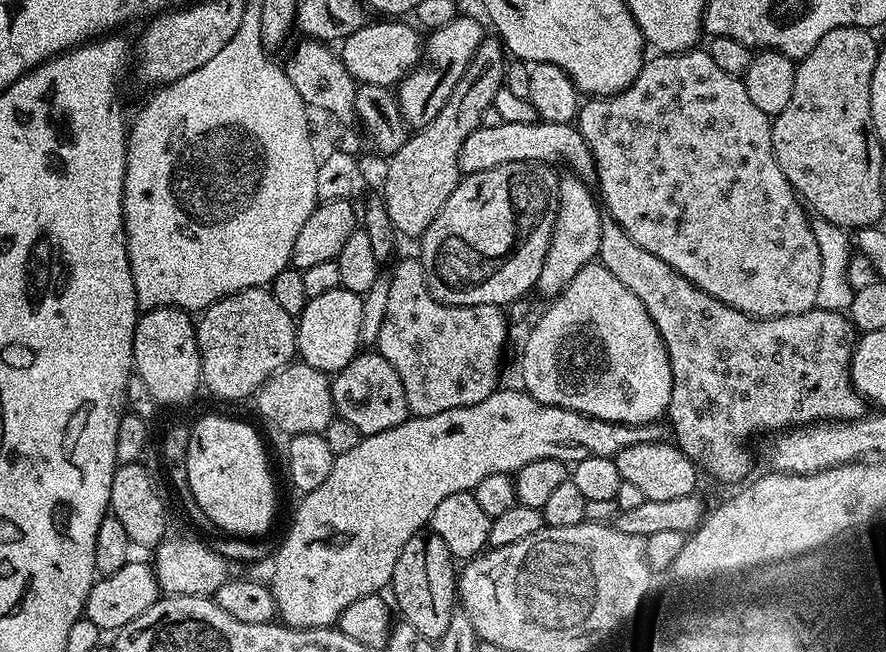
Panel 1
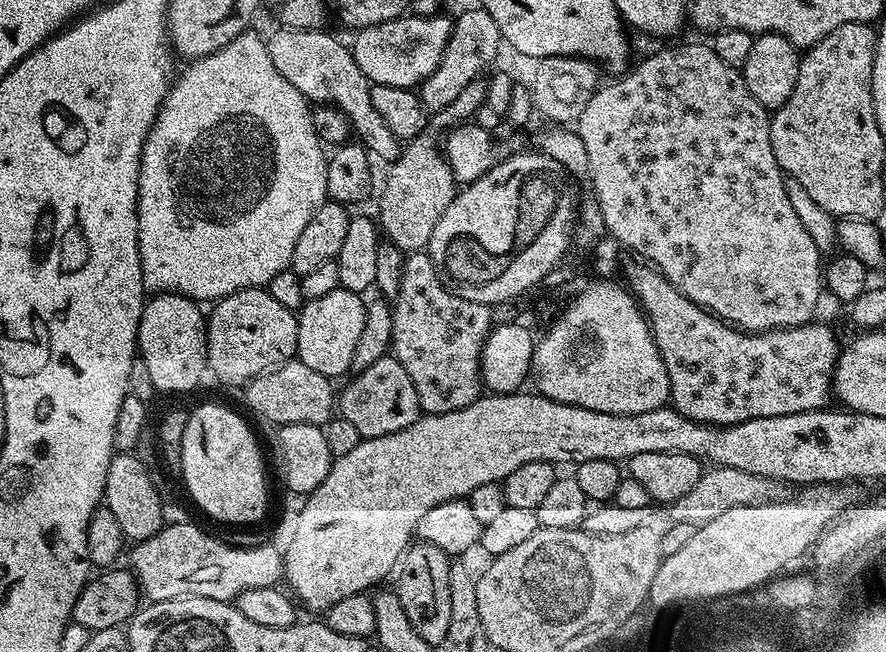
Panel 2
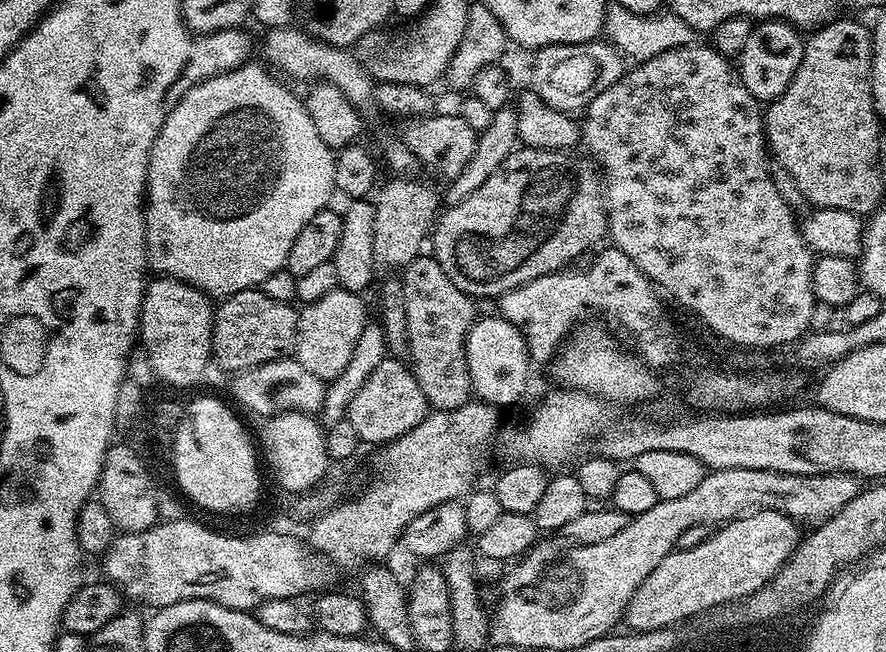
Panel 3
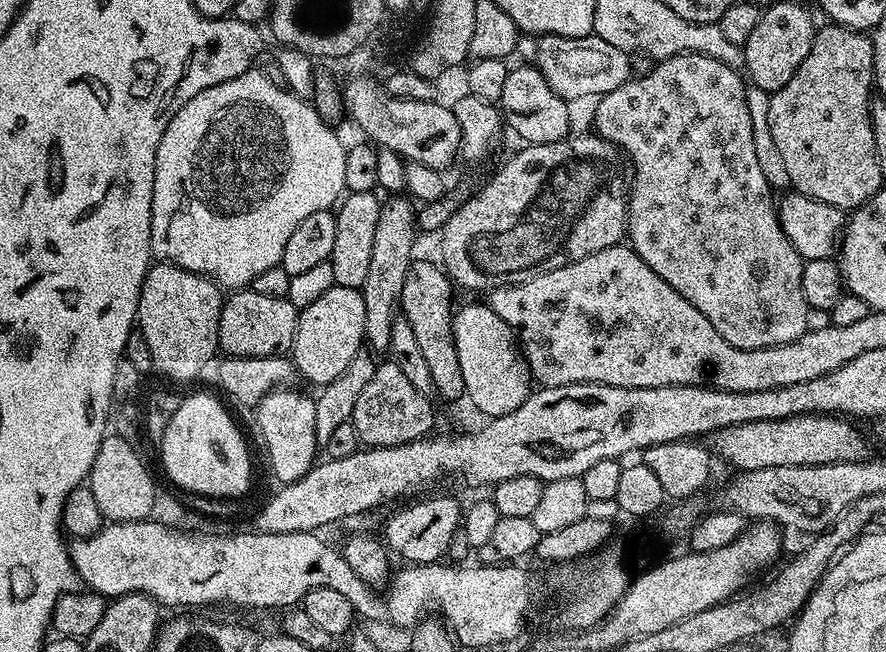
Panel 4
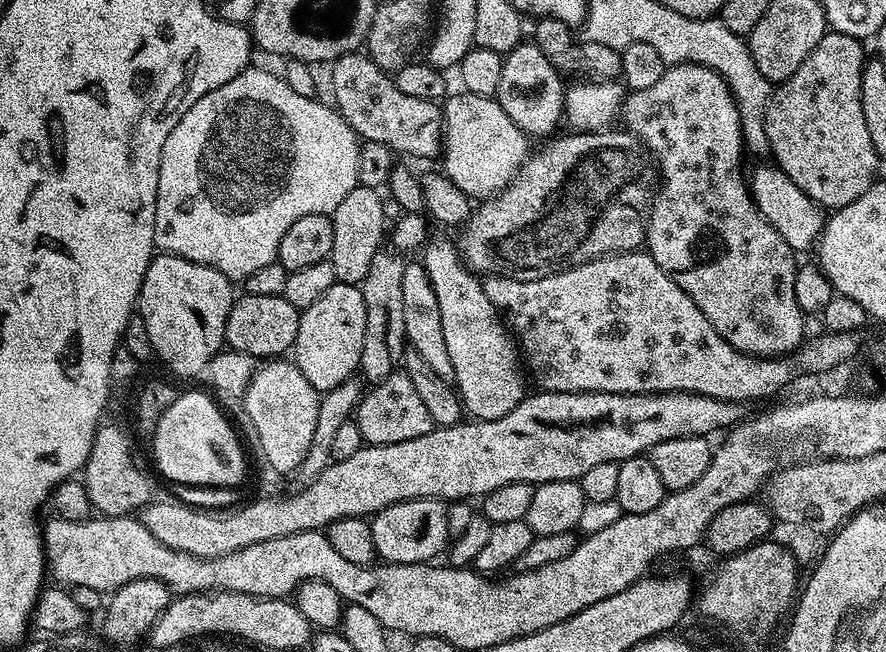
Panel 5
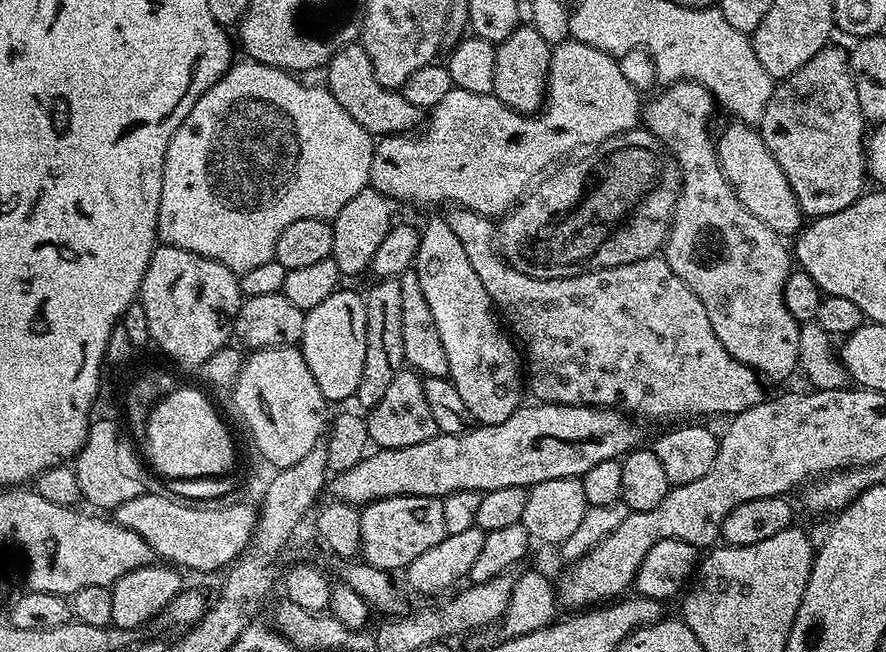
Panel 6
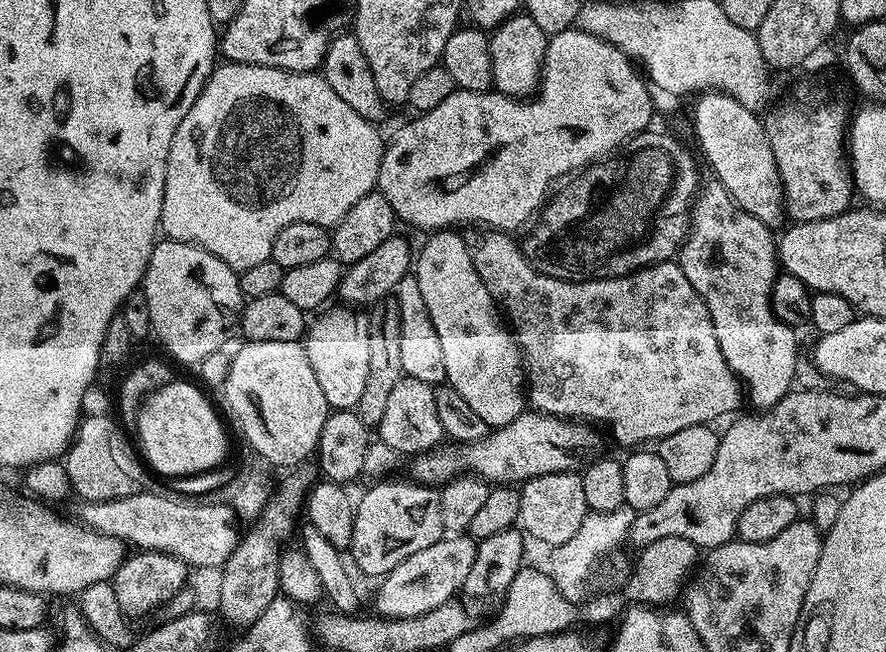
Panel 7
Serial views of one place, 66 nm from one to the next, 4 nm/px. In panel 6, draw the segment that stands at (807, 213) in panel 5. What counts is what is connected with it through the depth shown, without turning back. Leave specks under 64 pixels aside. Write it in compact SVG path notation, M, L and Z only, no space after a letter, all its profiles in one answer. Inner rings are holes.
M728 123L732 124L726 125L715 137L720 168L728 180L728 185L732 187L734 194L738 194L738 202L742 202L742 206L746 206L746 210L750 210L754 218L766 222L766 226L770 226L774 234L785 238L795 237L804 227L806 217L786 174L782 174L782 166L774 162L766 142L753 125Z

